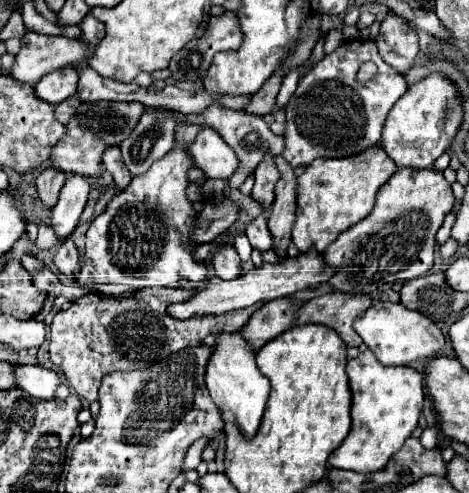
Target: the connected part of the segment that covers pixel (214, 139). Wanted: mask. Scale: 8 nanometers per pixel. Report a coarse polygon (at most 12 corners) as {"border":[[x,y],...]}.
{"border":[[212,127],[192,141],[194,165],[208,177],[230,179],[240,165]]}

